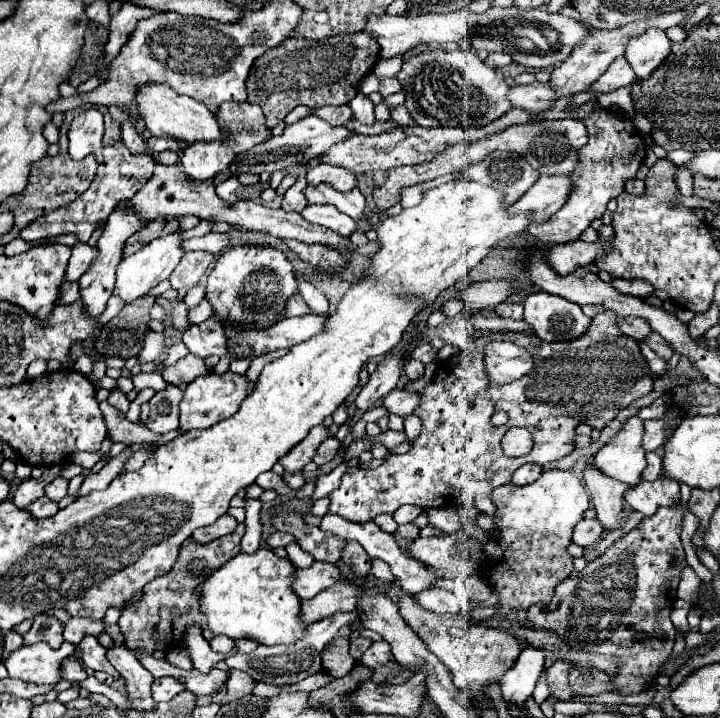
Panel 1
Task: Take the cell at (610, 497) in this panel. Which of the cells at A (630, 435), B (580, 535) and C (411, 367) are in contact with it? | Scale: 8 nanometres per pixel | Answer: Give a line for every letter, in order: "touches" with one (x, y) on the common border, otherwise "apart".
A: touches (610, 475)
B: touches (601, 524)
C: apart

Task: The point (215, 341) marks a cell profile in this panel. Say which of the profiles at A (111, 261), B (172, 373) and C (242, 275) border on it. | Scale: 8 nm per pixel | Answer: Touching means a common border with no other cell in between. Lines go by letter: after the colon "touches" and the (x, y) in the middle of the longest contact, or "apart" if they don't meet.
A: apart
B: touches (196, 355)
C: touches (225, 322)

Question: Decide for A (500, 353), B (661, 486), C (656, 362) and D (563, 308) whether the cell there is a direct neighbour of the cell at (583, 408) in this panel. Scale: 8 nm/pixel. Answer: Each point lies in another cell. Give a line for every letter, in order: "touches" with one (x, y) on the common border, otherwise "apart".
A: touches (517, 345)
B: apart
C: touches (646, 361)
D: touches (563, 340)

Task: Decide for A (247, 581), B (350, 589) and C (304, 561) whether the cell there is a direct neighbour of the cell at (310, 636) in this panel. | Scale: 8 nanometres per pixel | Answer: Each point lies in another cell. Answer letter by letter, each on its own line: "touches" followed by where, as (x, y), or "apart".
A: touches (285, 642)
B: touches (331, 616)
C: apart

